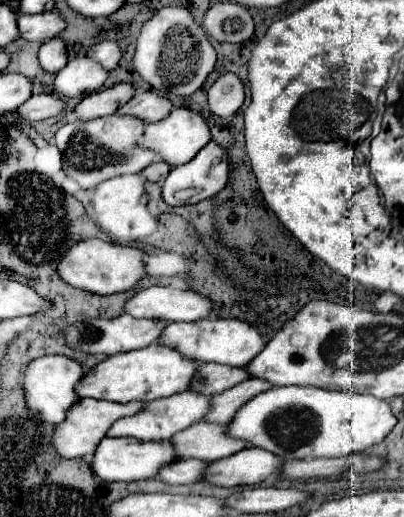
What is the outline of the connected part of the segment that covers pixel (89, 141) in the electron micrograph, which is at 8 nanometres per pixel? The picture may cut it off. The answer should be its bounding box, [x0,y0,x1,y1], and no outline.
[55,113,157,189]

